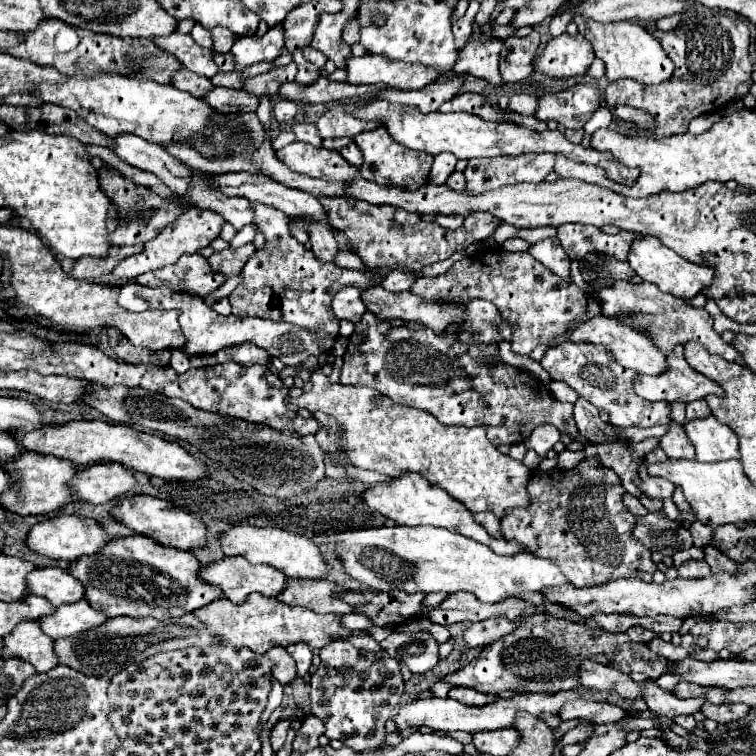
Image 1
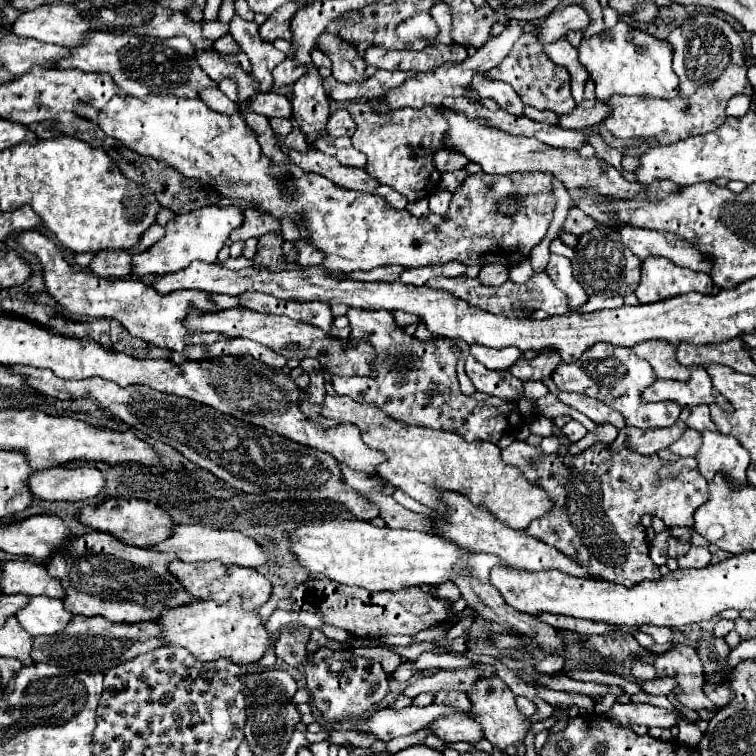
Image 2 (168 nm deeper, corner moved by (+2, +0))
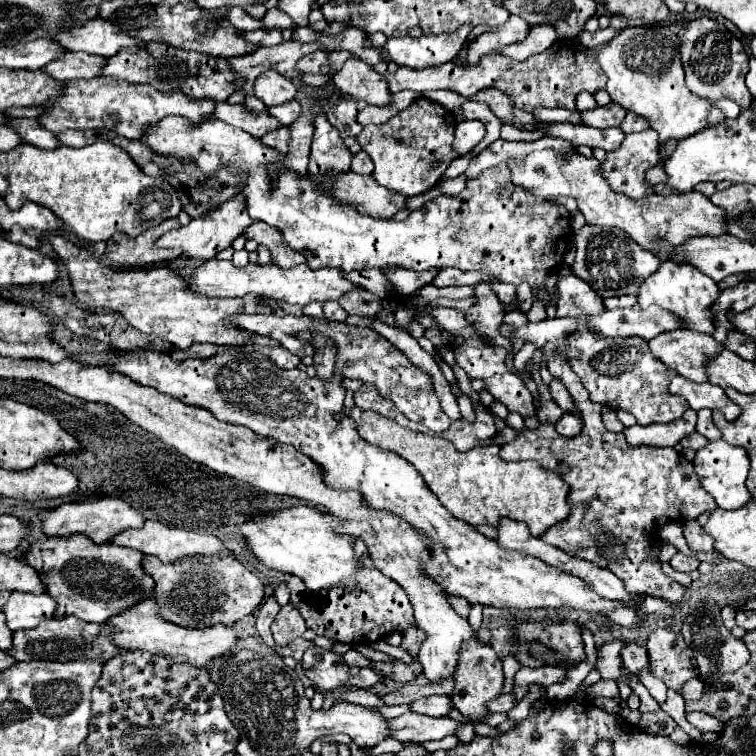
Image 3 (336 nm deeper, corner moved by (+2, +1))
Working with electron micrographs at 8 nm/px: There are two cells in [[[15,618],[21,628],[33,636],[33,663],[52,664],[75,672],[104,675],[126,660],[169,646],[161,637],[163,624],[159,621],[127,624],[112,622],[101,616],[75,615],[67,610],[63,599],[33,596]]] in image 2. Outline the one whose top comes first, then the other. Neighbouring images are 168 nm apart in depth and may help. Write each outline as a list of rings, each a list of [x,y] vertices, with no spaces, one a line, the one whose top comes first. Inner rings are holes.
[[[33,596],[27,607],[21,608],[16,614],[17,620],[31,636],[51,636],[64,631],[75,614],[67,610],[63,599]]]
[[[75,615],[64,631],[51,636],[33,637],[33,663],[52,664],[75,672],[106,674],[108,670],[120,666],[126,660],[163,648],[168,642],[161,637],[163,624],[159,621],[139,622],[137,624],[117,623],[104,617]]]

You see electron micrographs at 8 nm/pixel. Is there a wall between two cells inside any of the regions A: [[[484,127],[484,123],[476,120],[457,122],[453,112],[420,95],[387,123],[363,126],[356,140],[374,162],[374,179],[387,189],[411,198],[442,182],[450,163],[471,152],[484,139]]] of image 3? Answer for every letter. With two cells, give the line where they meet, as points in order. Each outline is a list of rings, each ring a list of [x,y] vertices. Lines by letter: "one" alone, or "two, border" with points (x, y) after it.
A: two, border (457, 122), (452, 147), (459, 155)

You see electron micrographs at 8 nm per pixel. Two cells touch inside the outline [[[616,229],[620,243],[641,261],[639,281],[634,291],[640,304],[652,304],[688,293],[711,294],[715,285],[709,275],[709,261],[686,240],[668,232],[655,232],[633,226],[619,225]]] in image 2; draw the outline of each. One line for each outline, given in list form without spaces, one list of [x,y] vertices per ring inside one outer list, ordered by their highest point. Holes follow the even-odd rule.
[[[619,225],[617,237],[624,247],[632,254],[644,260],[648,256],[663,256],[673,264],[691,268],[694,271],[709,273],[709,261],[701,255],[700,251],[691,247],[691,244],[680,237],[668,232],[655,232],[634,228],[633,226]]]
[[[648,256],[641,260],[634,294],[640,304],[652,304],[682,294],[711,294],[714,286],[709,273],[673,264],[663,256]]]

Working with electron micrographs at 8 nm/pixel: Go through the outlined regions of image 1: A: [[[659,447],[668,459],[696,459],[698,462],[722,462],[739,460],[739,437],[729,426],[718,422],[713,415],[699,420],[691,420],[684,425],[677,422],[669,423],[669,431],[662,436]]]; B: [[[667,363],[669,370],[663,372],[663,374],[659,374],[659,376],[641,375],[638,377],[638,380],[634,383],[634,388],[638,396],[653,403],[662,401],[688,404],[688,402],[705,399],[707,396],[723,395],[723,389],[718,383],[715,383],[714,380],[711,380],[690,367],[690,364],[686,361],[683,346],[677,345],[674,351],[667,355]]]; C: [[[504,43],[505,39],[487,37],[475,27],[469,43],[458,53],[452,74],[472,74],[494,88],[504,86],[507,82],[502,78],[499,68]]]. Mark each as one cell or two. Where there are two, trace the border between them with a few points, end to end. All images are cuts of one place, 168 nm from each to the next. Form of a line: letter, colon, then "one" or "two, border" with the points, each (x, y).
A: two, border (683, 425), (686, 438), (694, 448), (695, 458)
B: one
C: one

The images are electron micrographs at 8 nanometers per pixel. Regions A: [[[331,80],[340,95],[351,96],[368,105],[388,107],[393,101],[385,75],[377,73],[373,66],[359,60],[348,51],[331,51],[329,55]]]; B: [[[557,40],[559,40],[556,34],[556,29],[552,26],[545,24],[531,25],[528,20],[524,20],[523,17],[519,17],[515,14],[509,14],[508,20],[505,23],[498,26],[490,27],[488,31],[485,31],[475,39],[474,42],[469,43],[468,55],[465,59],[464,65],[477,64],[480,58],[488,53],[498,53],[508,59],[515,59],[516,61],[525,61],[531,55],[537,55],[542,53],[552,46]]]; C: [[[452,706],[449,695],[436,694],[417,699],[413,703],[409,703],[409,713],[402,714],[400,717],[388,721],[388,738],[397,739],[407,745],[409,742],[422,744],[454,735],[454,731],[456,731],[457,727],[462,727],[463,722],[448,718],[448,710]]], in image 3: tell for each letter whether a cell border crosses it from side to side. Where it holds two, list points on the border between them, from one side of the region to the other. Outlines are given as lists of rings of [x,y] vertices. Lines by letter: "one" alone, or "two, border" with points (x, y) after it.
A: two, border (356, 58), (351, 57), (333, 76)
B: two, border (532, 25), (524, 38), (503, 46), (499, 51)
C: two, border (410, 712), (419, 712), (431, 717), (446, 716)

